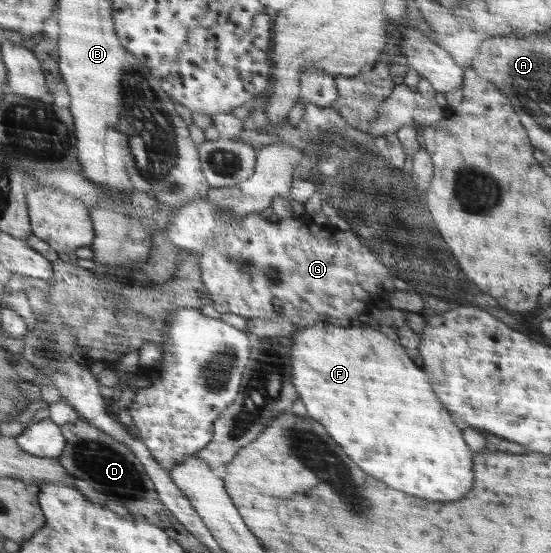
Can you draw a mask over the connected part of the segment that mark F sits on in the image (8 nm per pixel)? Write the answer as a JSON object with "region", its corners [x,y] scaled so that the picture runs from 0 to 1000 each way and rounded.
{"region":[[[577,582],[535,597],[526,608],[534,622],[523,629],[534,651],[530,687],[559,738],[559,752],[588,763],[595,785],[632,814],[632,825],[661,854],[777,908],[824,908],[853,890],[860,879],[860,817],[846,807],[838,778],[820,763],[820,752],[788,723],[773,676],[740,647],[726,620],[686,600],[679,584],[621,591]]]}

